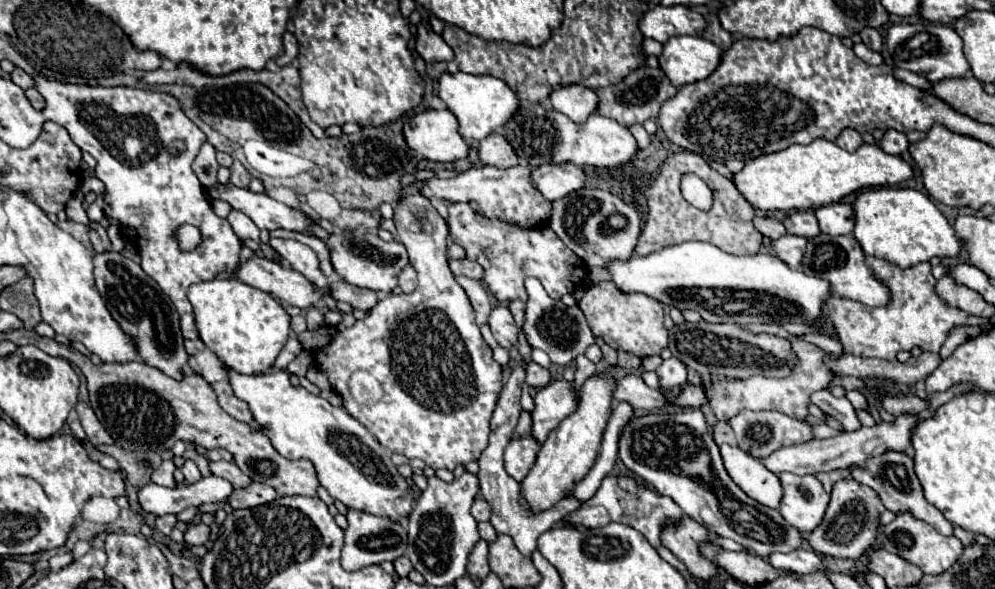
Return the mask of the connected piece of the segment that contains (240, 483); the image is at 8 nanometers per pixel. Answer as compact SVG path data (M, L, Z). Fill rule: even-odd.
M210 461L210 473L216 475L216 477L222 477L222 479L228 479L236 489L240 487L246 487L250 483L250 477L244 475L236 463L230 463L230 461Z

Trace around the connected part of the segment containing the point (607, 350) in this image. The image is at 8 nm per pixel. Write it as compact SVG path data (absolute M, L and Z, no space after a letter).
M601 337L596 338L596 344L600 345L604 360L611 366L617 366L617 351L606 344Z

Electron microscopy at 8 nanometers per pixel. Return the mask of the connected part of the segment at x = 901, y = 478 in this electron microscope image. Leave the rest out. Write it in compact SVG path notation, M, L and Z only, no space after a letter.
M888 451L888 453L882 453L878 457L872 457L868 459L868 463L864 467L854 467L850 469L852 471L852 477L868 487L872 487L886 509L894 511L894 513L910 513L912 517L932 525L938 533L942 535L952 535L952 529L954 525L944 519L944 515L940 511L936 511L936 507L932 507L926 499L924 499L924 493L922 493L922 487L920 487L920 481L916 479L914 475L914 461L906 455L906 453L898 453L898 451Z

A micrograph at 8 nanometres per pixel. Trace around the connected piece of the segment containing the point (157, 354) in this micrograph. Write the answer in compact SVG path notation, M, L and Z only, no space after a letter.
M114 251L94 255L94 275L96 287L110 315L120 325L120 329L128 337L132 337L138 357L148 367L154 367L168 377L180 381L186 375L188 353L184 349L184 339L180 333L180 315L168 295L164 295L160 285L152 277L144 275L140 265Z

